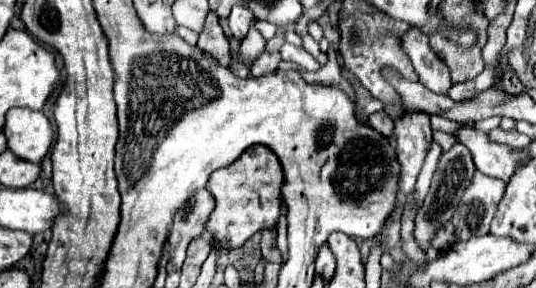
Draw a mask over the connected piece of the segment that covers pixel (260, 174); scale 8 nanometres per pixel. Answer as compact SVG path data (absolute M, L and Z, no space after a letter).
M250 146L236 162L210 174L206 190L214 198L214 210L206 220L206 230L214 236L218 248L240 248L256 232L276 226L282 210L280 184L280 162L268 146Z

